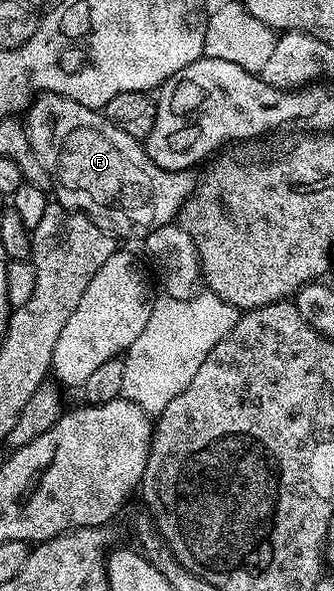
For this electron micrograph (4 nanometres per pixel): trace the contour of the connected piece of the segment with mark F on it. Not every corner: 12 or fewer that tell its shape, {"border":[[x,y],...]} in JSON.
{"border":[[25,111],[58,205],[116,239],[174,223],[194,169],[161,168],[106,113]]}

